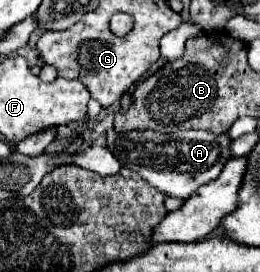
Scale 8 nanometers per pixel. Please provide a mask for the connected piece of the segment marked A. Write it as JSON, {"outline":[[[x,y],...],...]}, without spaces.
{"outline":[[[108,129],[108,149],[120,165],[136,171],[142,179],[170,197],[188,199],[198,187],[218,179],[230,159],[230,135],[214,135],[206,129],[188,129],[182,133],[154,133],[150,129],[134,129],[116,133]]]}

